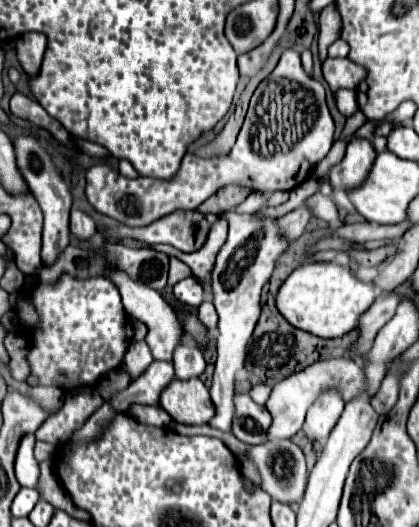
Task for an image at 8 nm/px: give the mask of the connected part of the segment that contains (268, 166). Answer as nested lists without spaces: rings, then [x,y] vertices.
[[[285,50],[281,54],[281,60],[271,76],[273,80],[287,78],[289,82],[297,82],[307,94],[303,128],[299,126],[299,136],[297,140],[293,140],[293,144],[285,144],[285,148],[283,146],[279,148],[275,144],[273,152],[267,152],[267,154],[255,152],[253,138],[251,138],[253,122],[245,122],[229,156],[203,160],[195,154],[185,154],[179,174],[173,176],[171,180],[145,180],[145,178],[129,180],[119,172],[113,172],[107,164],[95,164],[85,174],[87,178],[85,194],[89,204],[97,212],[125,226],[147,226],[153,220],[163,218],[175,210],[195,210],[201,202],[205,202],[209,196],[213,196],[217,190],[225,186],[243,186],[251,190],[293,190],[295,186],[305,182],[311,174],[311,168],[319,160],[323,160],[333,146],[335,124],[325,104],[325,92],[317,80],[305,74],[305,70],[301,68],[301,58],[295,50]]]

